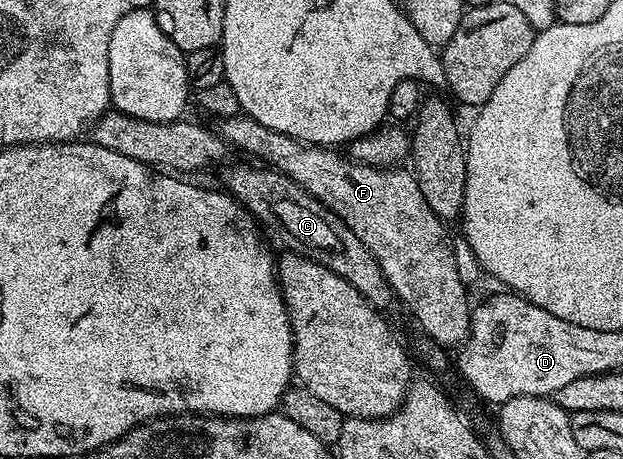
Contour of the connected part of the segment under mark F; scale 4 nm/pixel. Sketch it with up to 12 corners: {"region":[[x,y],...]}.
{"region":[[249,116],[233,149],[286,174],[374,254],[431,343],[472,325],[445,221],[415,175]]}

